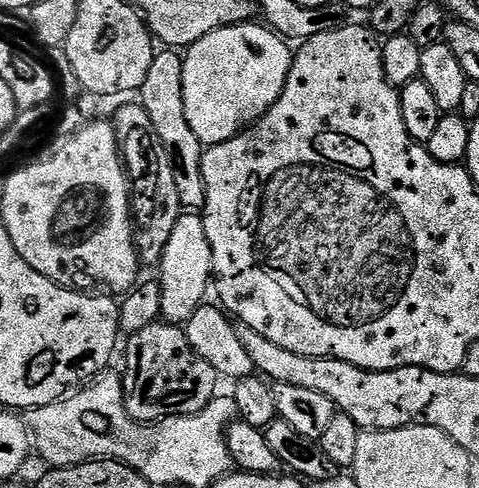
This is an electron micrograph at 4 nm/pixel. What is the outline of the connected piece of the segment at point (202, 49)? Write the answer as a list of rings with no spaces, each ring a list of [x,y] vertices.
[[[250,22],[247,24],[232,24],[226,28],[215,30],[211,34],[207,34],[203,38],[199,38],[199,42],[195,42],[183,56],[183,106],[187,106],[187,122],[191,122],[191,130],[195,130],[195,138],[199,138],[199,142],[203,146],[212,146],[227,142],[231,137],[244,132],[250,124],[258,121],[264,116],[265,111],[281,97],[285,89],[285,83],[289,77],[289,71],[293,65],[294,49],[287,43],[285,37],[278,36],[272,28],[261,22]]]

